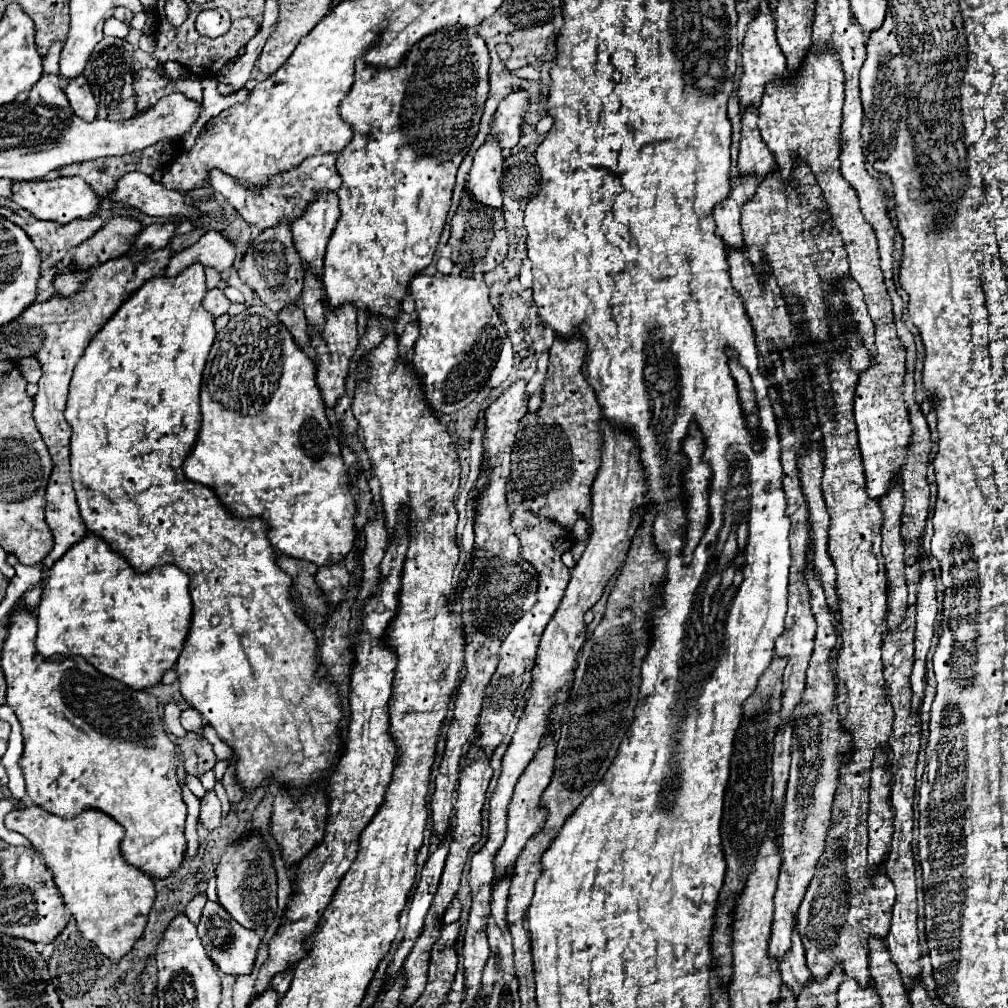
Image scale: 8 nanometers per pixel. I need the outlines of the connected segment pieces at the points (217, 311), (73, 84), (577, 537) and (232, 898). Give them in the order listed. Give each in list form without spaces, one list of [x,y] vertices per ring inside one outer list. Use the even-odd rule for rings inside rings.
[[[210,289],[206,295],[204,295],[204,307],[214,315],[214,317],[220,317],[228,311],[230,307],[230,301],[228,297],[222,293],[222,289]]]
[[[84,75],[68,81],[64,93],[70,99],[70,105],[72,105],[74,113],[80,119],[84,119],[84,121],[94,121],[96,119],[96,101],[94,101],[94,95],[92,95],[90,85],[88,85]]]
[[[580,518],[576,521],[572,529],[572,536],[574,537],[575,543],[583,542],[588,539],[588,528],[589,524],[587,520]]]
[[[252,833],[248,839],[230,845],[222,855],[216,869],[218,879],[218,903],[246,929],[266,929],[274,923],[278,915],[276,905],[276,871],[272,865],[272,855],[262,843],[262,839]]]

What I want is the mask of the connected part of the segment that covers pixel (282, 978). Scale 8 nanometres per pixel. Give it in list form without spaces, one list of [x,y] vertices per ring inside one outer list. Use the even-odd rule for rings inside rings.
[[[290,969],[274,977],[274,981],[272,981],[272,989],[276,989],[276,993],[278,993],[280,999],[286,995],[286,991],[288,991],[288,987],[290,987],[290,981],[292,981],[292,971],[290,971]]]

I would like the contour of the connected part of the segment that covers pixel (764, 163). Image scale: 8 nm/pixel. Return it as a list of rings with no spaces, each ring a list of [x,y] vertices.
[[[748,107],[742,113],[738,167],[740,167],[740,173],[754,173],[760,179],[764,179],[776,169],[772,151],[764,145],[760,131],[758,131],[756,107]]]

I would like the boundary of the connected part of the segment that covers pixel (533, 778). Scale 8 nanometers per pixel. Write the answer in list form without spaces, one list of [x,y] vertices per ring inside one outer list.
[[[546,735],[546,737],[542,739],[540,751],[536,753],[536,759],[526,767],[524,775],[520,777],[520,783],[516,785],[512,803],[510,803],[510,807],[508,807],[508,835],[506,835],[506,841],[504,841],[504,845],[500,847],[500,851],[498,851],[498,855],[496,855],[496,877],[502,875],[508,867],[514,865],[514,861],[518,859],[518,855],[520,855],[520,851],[524,849],[526,841],[528,841],[530,837],[534,837],[534,833],[538,833],[540,827],[544,825],[546,811],[540,809],[540,795],[544,793],[544,787],[548,787],[548,779],[552,779],[554,753],[556,753],[554,739],[552,739],[552,735]]]

